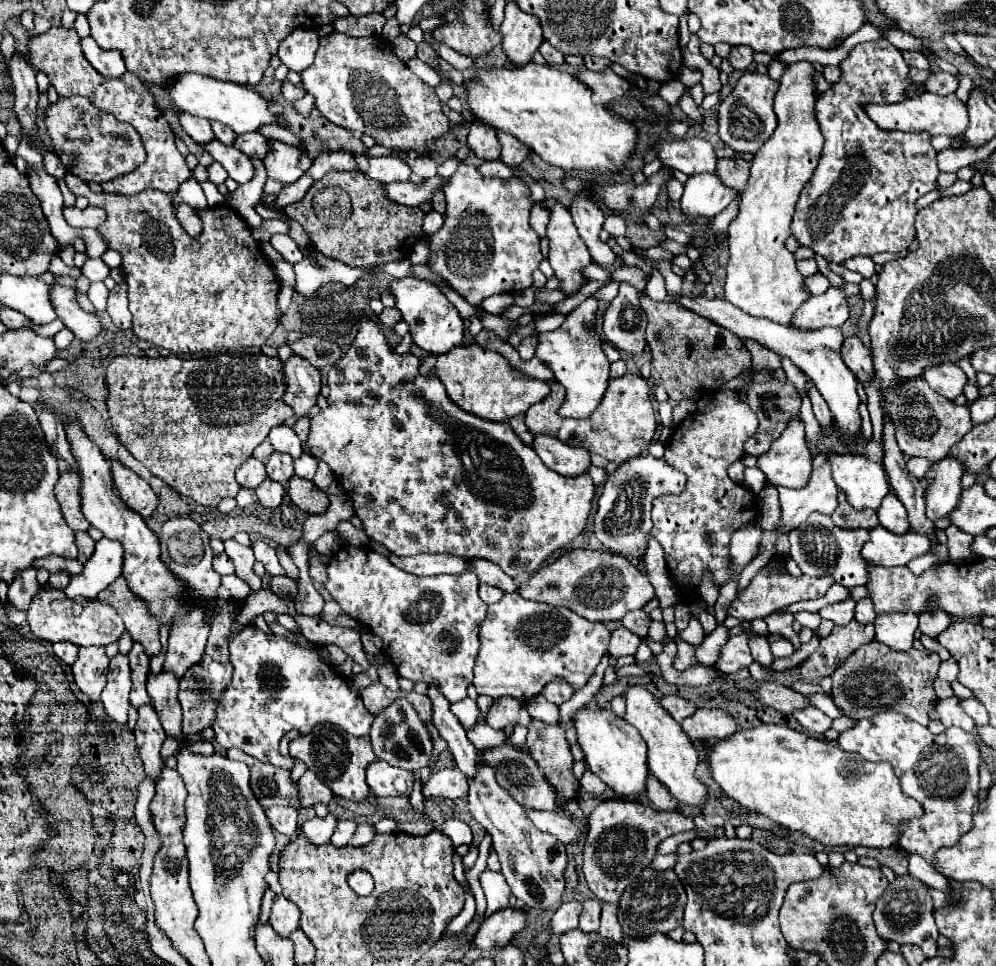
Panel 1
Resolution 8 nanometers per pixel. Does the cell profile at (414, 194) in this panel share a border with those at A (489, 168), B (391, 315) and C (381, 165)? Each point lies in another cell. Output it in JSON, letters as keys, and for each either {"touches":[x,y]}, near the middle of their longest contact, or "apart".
{"A":"apart","B":"apart","C":{"touches":[396,181]}}

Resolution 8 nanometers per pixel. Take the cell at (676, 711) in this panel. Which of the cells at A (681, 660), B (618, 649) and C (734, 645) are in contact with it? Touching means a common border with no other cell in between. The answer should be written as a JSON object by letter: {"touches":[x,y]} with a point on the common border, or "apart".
{"A":"apart","B":"apart","C":"apart"}

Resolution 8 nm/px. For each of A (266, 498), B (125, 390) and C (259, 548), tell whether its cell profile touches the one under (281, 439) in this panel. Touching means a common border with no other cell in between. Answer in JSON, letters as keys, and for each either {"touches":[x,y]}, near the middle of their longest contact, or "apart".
{"A":"apart","B":{"touches":[273,428]},"C":"apart"}

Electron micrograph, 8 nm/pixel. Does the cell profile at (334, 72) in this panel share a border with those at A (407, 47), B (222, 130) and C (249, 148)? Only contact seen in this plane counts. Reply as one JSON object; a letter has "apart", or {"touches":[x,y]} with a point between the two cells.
{"A":{"touches":[395,56]},"B":"apart","C":"apart"}

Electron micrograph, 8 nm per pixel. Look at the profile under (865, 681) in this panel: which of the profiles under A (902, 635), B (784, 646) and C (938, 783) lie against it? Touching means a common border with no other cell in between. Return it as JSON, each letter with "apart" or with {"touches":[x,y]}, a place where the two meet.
{"A":{"touches":[891,648]},"B":"apart","C":{"touches":[896,712]}}

